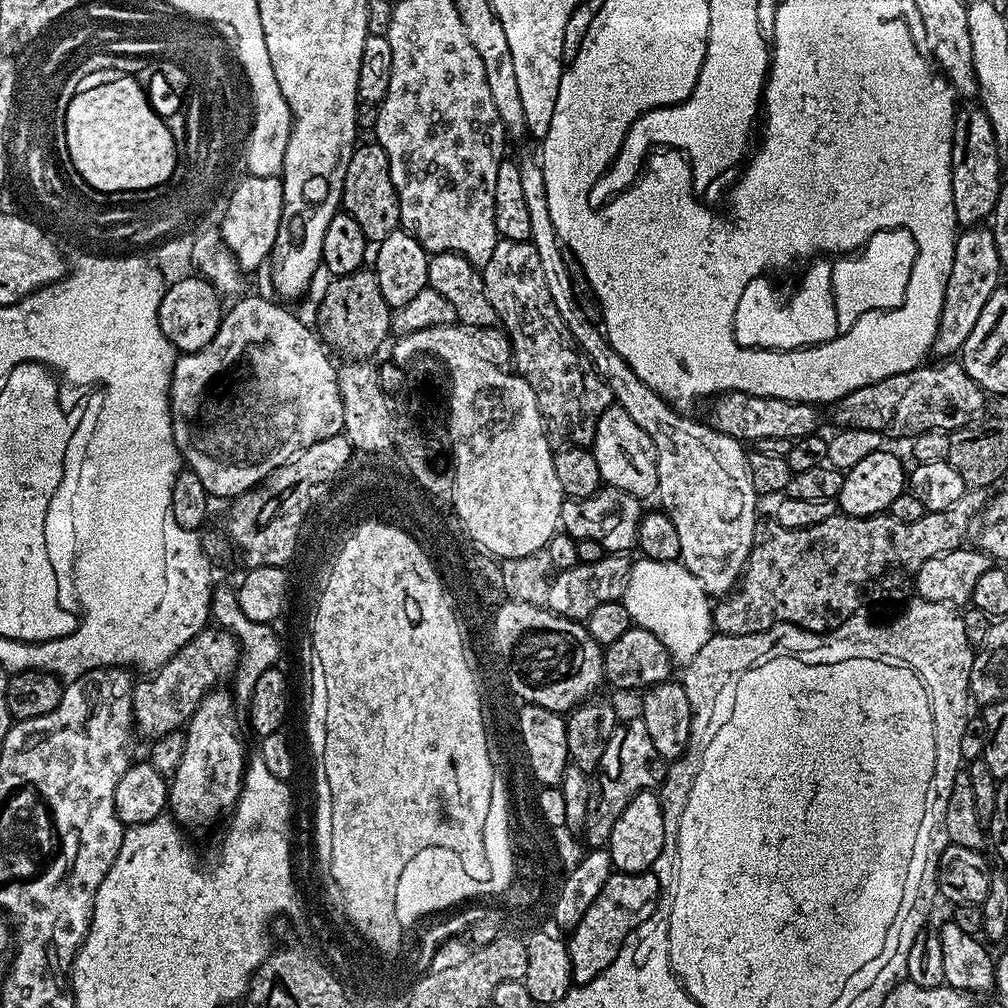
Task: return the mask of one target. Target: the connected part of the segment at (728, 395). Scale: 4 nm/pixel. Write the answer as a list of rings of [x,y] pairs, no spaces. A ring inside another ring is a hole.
[[[721,392],[715,397],[714,403],[716,405],[710,417],[712,427],[741,442],[755,442],[762,438],[786,438],[794,441],[803,436],[817,435],[821,431],[821,409],[814,404],[803,404],[801,400],[783,400],[745,392]]]

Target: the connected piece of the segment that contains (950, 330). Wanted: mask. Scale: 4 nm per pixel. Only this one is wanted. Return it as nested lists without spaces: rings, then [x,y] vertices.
[[[968,226],[957,235],[954,246],[954,266],[950,266],[950,278],[946,282],[946,298],[942,302],[942,314],[938,322],[938,334],[932,343],[931,355],[936,358],[952,358],[961,351],[970,338],[970,330],[974,330],[974,322],[978,322],[978,314],[982,314],[982,306],[986,306],[990,294],[1001,287],[1000,271],[1002,265],[998,258],[998,249],[994,247],[994,234],[988,226]]]

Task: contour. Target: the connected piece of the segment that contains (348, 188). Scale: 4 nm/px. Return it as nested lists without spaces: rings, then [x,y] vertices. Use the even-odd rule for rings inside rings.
[[[375,142],[363,144],[353,148],[352,157],[346,166],[342,208],[352,215],[358,226],[362,226],[362,234],[366,234],[368,241],[379,242],[400,228],[400,203],[390,178],[390,162],[386,158],[386,150],[382,150],[382,146]]]

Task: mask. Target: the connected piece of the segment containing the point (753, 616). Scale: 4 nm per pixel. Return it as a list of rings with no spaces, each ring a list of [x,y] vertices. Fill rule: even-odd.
[[[965,490],[954,506],[944,512],[925,512],[918,522],[898,522],[890,514],[846,516],[837,514],[809,528],[787,528],[775,518],[757,519],[754,542],[739,584],[727,596],[717,599],[712,609],[712,627],[721,636],[741,636],[764,632],[776,624],[793,624],[811,632],[829,633],[861,611],[863,604],[880,600],[915,577],[918,566],[938,554],[961,547],[978,513],[986,503],[980,490]]]

